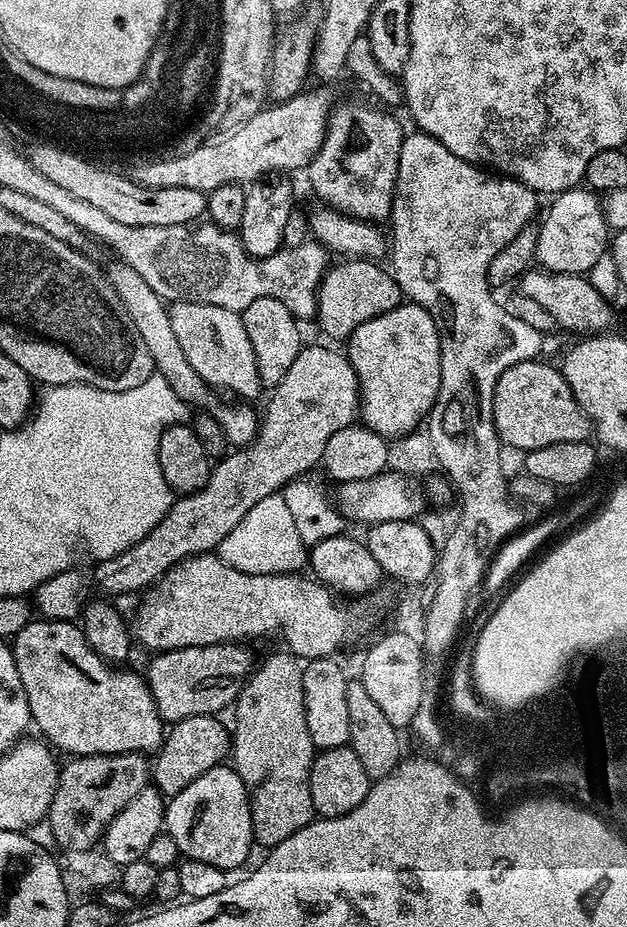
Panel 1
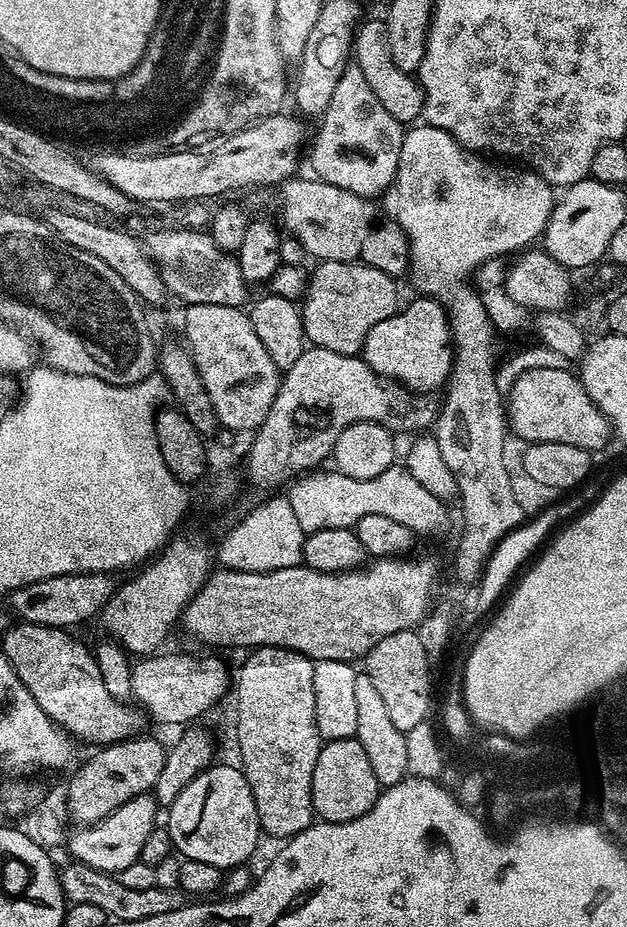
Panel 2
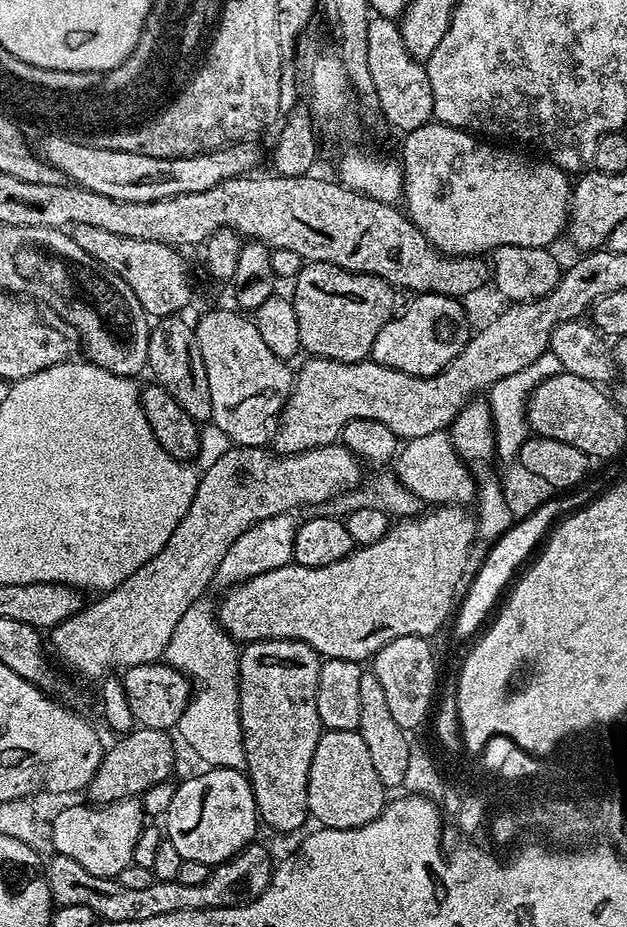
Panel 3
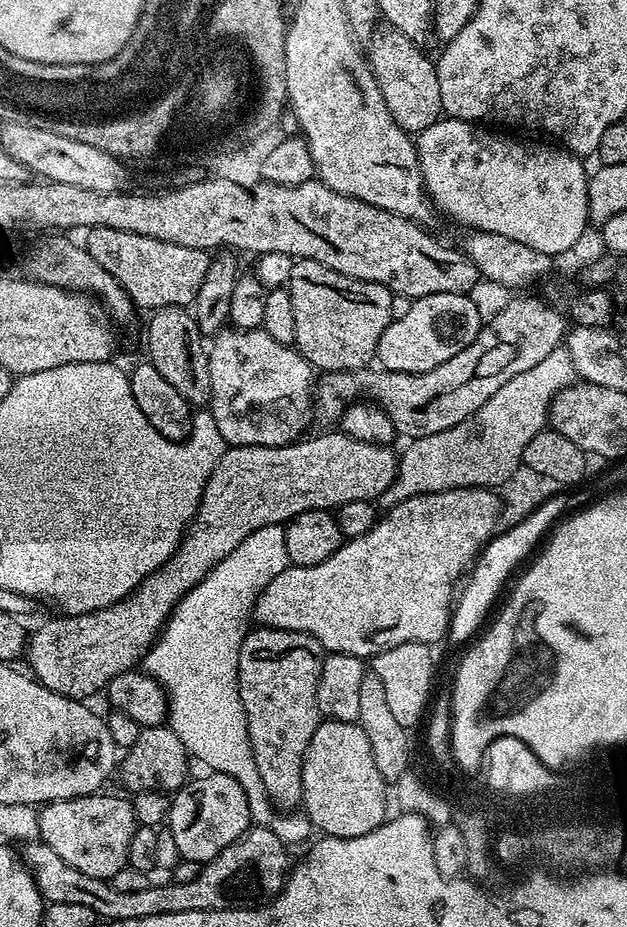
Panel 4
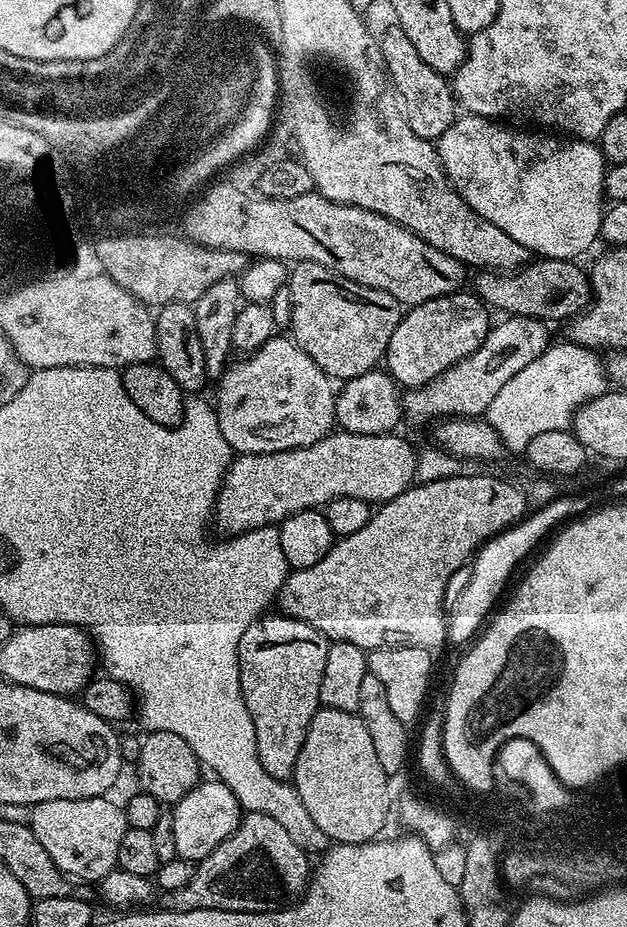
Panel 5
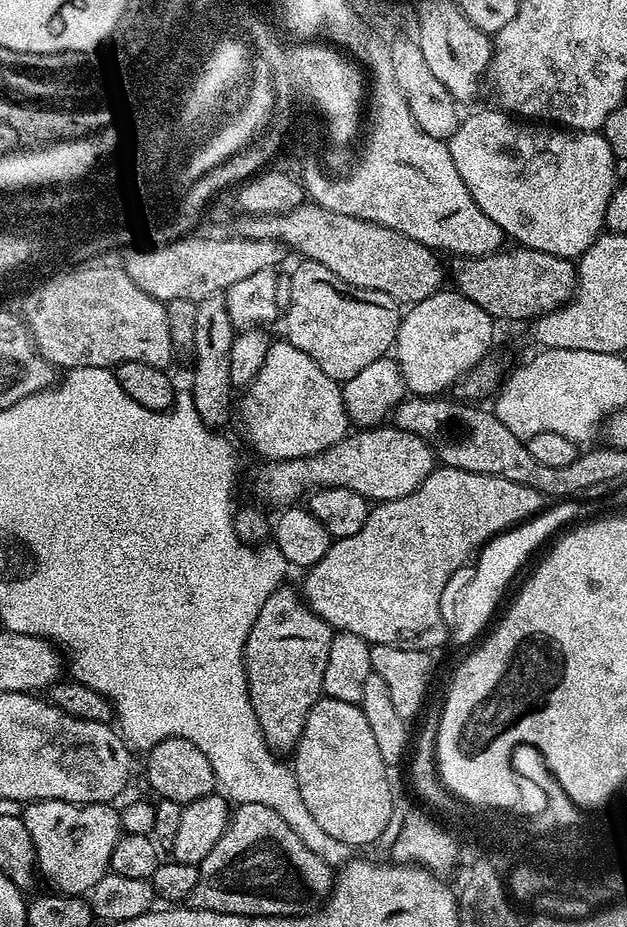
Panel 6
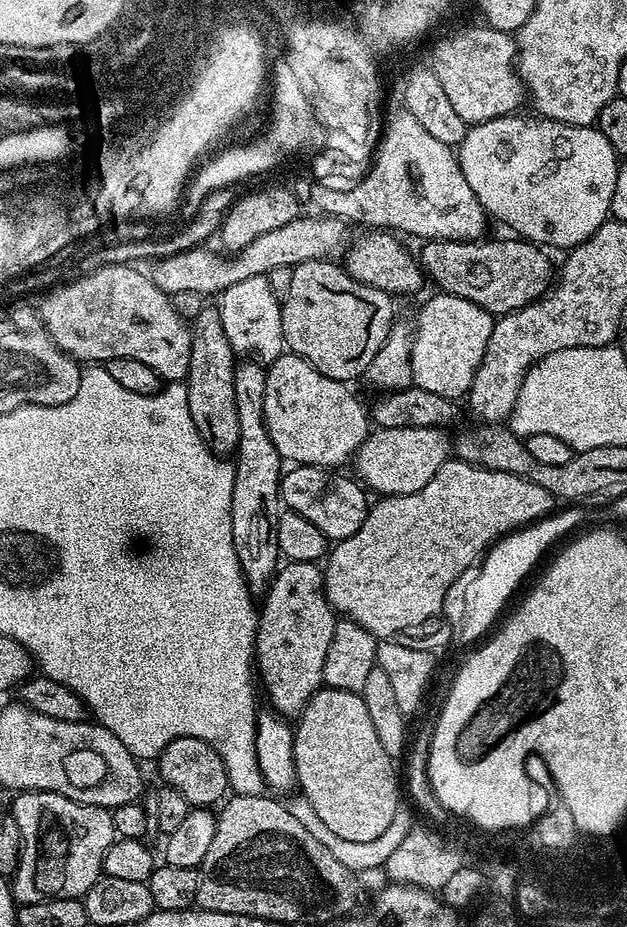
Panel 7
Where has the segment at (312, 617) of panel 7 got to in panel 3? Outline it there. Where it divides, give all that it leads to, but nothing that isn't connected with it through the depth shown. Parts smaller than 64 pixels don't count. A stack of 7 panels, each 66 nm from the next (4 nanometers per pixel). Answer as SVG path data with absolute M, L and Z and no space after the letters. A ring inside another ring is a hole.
M254 640L245 643L240 653L240 725L246 750L244 768L254 790L259 823L276 832L296 832L310 820L310 762L322 731L316 701L321 663L322 658L313 648L297 640Z

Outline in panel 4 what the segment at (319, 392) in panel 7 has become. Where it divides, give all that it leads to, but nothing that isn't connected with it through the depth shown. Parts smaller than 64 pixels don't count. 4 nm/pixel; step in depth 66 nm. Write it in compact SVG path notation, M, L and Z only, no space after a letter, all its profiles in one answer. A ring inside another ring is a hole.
M221 330L207 345L210 368L210 411L218 430L222 430L225 445L282 446L305 435L308 412L314 408L314 369L295 347L274 342L262 330Z

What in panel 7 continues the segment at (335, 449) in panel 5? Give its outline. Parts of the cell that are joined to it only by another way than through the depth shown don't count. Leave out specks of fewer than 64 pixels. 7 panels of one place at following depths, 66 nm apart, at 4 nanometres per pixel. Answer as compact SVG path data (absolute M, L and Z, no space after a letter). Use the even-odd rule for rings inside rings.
M376 428L369 431L354 457L355 475L365 489L380 492L376 494L381 497L414 494L414 490L422 490L450 458L454 444L448 434L442 428Z

